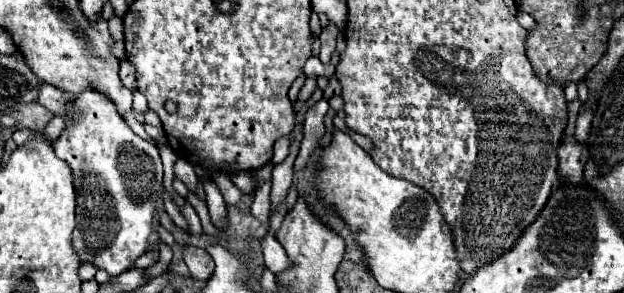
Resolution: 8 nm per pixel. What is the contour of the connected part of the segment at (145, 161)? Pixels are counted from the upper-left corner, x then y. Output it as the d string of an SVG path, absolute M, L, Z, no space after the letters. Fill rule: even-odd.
M86 90L86 92L82 92L82 94L76 98L76 104L72 104L72 110L74 110L74 122L72 122L72 120L68 122L66 130L58 136L58 140L56 140L56 144L54 144L56 156L62 158L64 162L68 162L68 164L72 166L72 172L74 172L74 186L76 186L76 200L78 200L78 204L76 204L76 230L74 230L72 246L74 246L74 250L78 252L80 264L92 264L92 266L96 266L96 268L106 270L110 276L118 276L118 274L122 274L124 270L132 268L134 262L148 250L148 238L150 238L150 234L152 234L152 216L154 216L154 212L156 212L156 202L160 200L160 194L162 194L162 190L164 190L164 186L162 186L162 160L160 160L158 148L156 148L152 142L148 142L148 140L140 138L138 134L134 134L134 132L128 128L128 124L122 120L122 116L116 112L116 106L114 106L106 96L102 96L102 94L98 94L98 92L92 92L92 90Z

